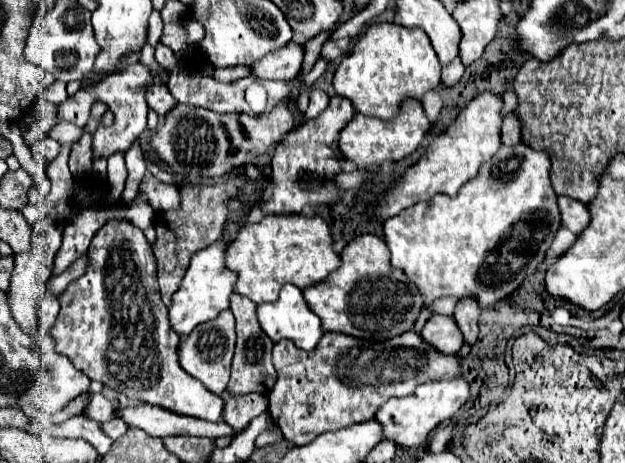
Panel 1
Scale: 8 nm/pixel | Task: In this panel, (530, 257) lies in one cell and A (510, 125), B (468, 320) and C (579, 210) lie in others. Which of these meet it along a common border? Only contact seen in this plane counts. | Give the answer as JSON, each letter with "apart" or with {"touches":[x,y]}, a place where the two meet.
{"A":{"touches":[511,145]},"B":{"touches":[473,296]},"C":{"touches":[560,210]}}

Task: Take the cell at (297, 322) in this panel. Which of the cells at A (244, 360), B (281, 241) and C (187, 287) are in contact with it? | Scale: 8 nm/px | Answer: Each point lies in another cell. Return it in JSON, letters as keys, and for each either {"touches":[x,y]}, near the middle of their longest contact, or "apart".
{"A":{"touches":[261,325]},"B":{"touches":[280,290]},"C":"apart"}

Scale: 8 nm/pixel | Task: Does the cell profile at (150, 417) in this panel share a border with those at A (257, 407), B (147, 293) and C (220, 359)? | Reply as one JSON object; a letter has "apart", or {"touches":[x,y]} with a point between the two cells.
{"A":{"touches":[230,424]},"B":{"touches":[178,412]},"C":"apart"}

